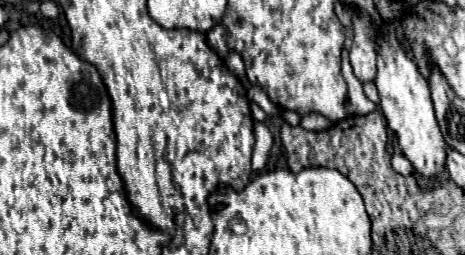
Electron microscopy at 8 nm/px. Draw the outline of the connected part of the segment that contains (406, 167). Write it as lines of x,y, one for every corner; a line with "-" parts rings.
396,152
396,154
392,156
392,168
394,168
398,174
402,174
402,176
410,176
410,174
414,174
412,162
410,162
404,154
400,154
400,152

